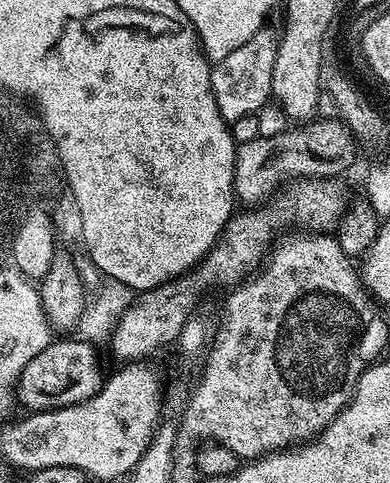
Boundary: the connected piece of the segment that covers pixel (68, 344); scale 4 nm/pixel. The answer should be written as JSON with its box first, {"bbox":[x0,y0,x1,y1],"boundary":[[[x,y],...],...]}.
{"bbox":[17,337,102,412],"boundary":[[[77,337],[55,338],[44,350],[36,353],[18,379],[17,396],[30,406],[31,412],[51,411],[54,407],[67,407],[83,403],[102,388],[102,359],[94,352],[93,342]]]}

